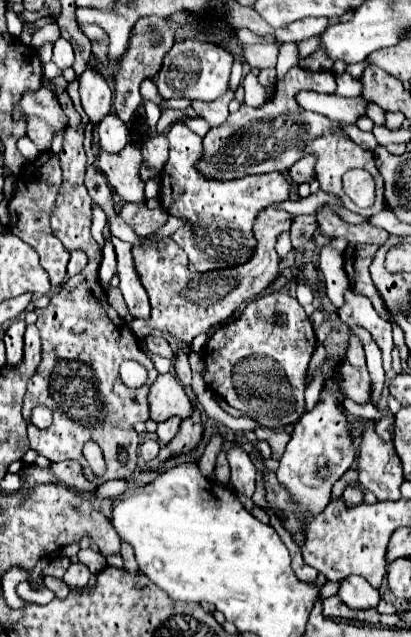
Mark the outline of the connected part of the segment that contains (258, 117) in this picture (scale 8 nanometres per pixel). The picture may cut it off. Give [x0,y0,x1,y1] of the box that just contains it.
[196,65,386,217]

